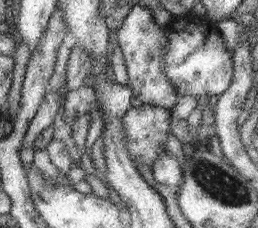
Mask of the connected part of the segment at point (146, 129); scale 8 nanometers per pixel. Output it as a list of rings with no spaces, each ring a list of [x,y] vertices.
[[[142,103],[138,107],[131,107],[121,118],[126,131],[126,148],[128,156],[133,160],[133,165],[140,169],[141,166],[152,166],[153,162],[162,154],[166,154],[165,142],[171,133],[170,121],[173,119],[170,108]]]

